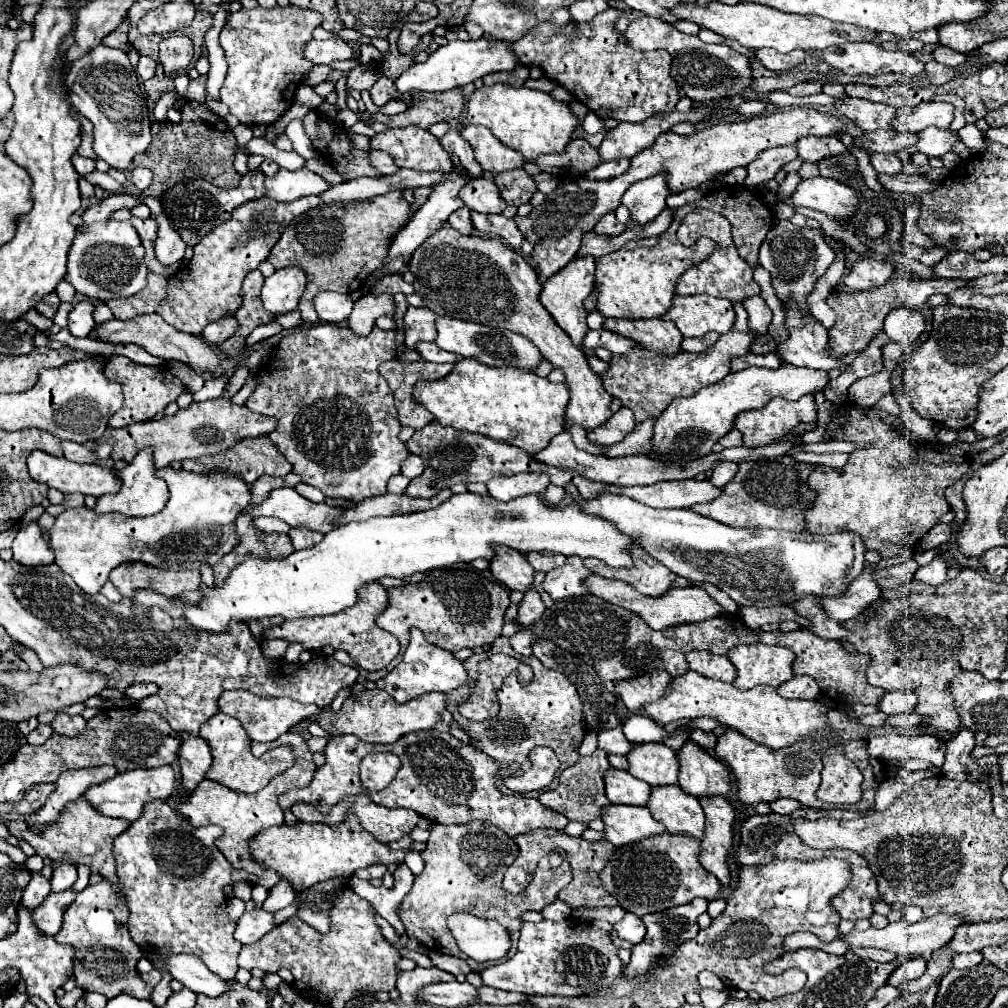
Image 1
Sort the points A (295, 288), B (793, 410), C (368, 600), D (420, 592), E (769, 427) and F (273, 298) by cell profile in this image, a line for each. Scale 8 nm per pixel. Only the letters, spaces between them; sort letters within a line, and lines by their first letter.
A F
B E
C
D

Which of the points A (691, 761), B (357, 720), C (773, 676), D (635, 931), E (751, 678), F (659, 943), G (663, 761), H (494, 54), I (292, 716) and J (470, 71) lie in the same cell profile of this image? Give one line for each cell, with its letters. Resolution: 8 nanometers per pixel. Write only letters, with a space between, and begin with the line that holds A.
A
B
C E
D
F
G
H J
I

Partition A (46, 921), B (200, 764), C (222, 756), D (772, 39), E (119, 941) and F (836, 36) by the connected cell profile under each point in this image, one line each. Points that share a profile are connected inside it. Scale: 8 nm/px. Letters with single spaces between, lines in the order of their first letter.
A
B
C
D F
E

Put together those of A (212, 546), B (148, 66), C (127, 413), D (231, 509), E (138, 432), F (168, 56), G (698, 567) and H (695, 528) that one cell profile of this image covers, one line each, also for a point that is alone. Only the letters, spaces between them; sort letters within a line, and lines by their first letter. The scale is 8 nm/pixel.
A D
B
C
E
F
G H

